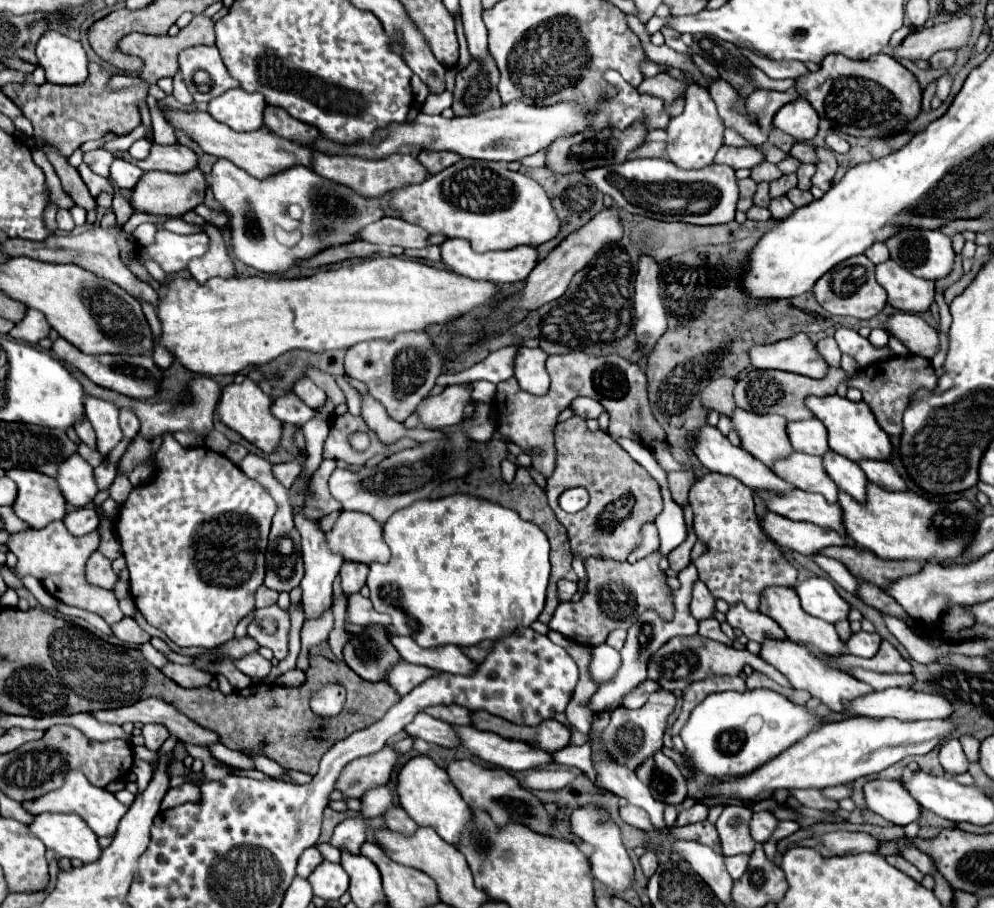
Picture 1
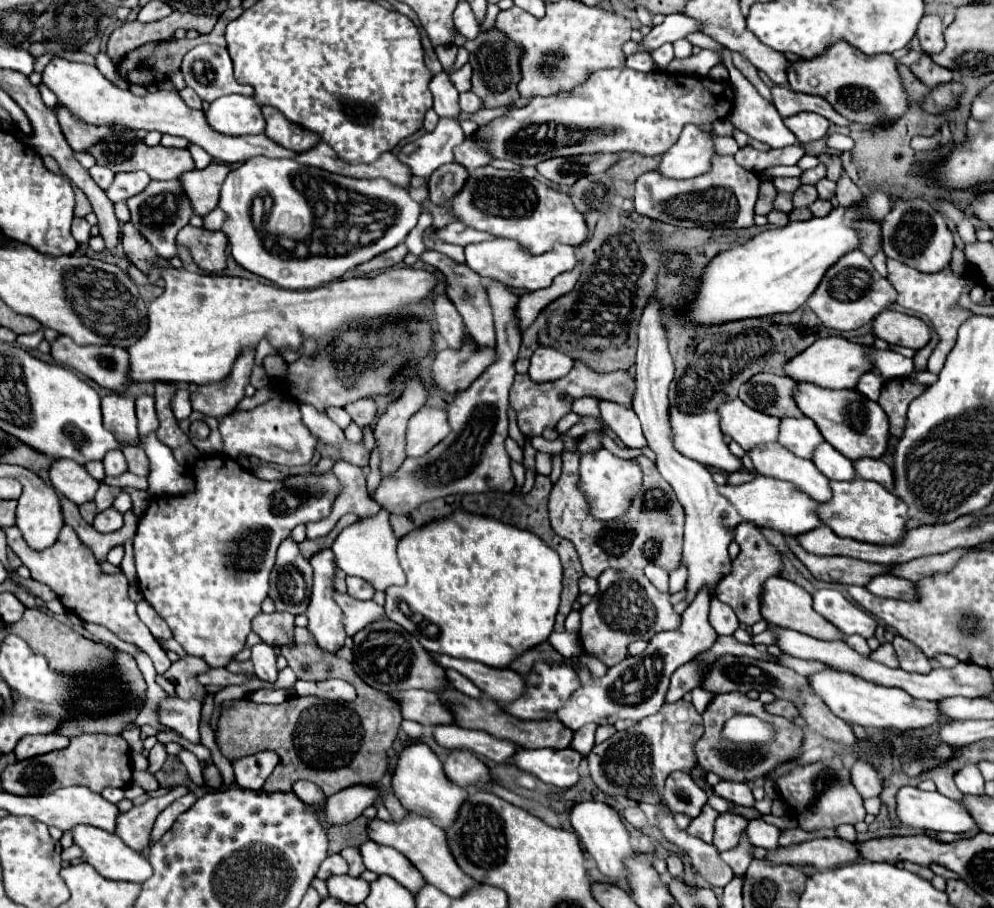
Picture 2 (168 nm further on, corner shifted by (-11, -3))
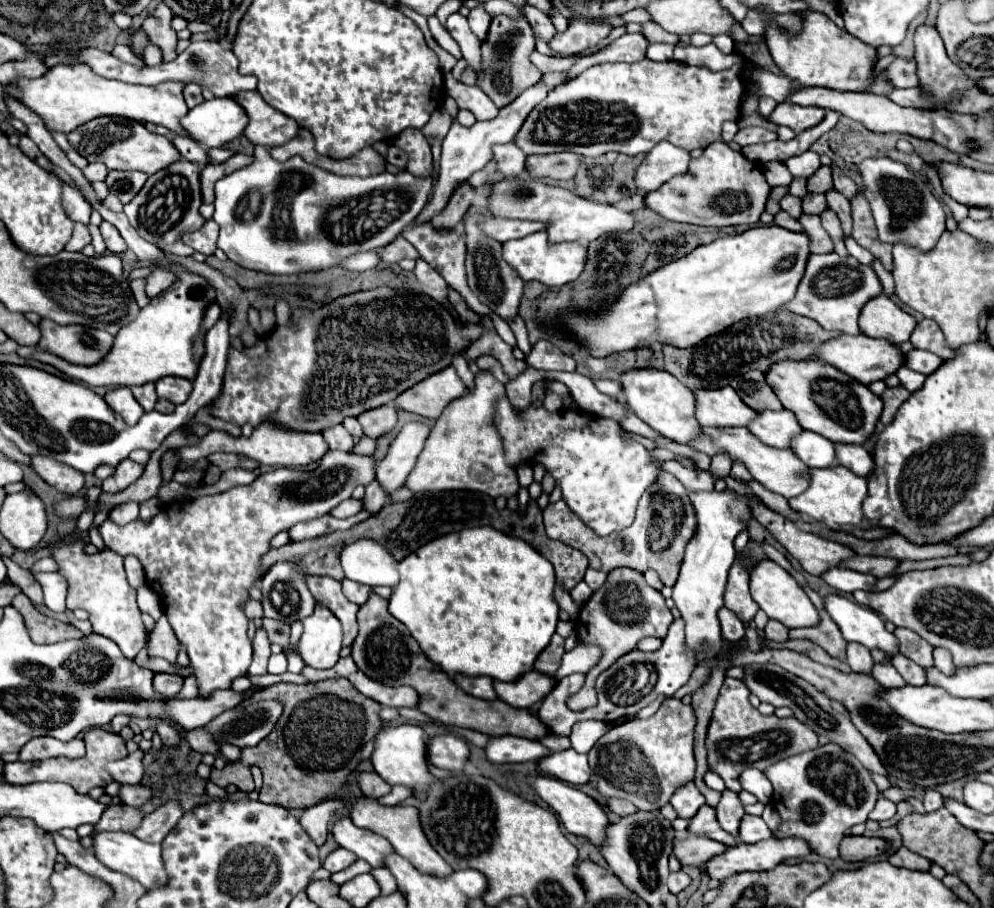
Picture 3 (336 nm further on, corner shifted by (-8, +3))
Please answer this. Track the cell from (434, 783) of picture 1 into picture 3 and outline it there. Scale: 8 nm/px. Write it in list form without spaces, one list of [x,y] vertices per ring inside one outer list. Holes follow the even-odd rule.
[[[404,723],[404,725],[396,725],[396,727],[382,727],[374,737],[374,753],[370,757],[374,771],[386,783],[412,787],[414,793],[420,795],[420,791],[424,791],[424,787],[428,787],[428,783],[432,783],[432,779],[434,779],[428,771],[428,763],[426,763],[426,741],[428,741],[428,735],[418,725]]]

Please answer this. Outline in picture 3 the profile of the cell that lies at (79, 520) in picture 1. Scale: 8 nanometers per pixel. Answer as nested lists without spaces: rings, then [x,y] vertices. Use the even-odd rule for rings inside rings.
[[[128,501],[128,503],[122,503],[120,507],[114,507],[112,515],[108,515],[108,519],[112,519],[118,525],[126,525],[126,523],[136,521],[138,513],[140,513],[140,503]]]

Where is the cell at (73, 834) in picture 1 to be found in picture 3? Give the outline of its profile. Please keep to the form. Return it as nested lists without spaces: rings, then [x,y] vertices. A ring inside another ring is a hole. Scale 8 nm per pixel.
[[[108,831],[108,833],[94,833],[94,849],[96,849],[96,857],[106,867],[110,867],[114,871],[120,871],[120,873],[140,881],[146,889],[154,889],[158,885],[168,883],[168,875],[166,875],[166,869],[164,869],[162,847],[160,845],[152,845],[152,843],[140,841],[132,833]]]

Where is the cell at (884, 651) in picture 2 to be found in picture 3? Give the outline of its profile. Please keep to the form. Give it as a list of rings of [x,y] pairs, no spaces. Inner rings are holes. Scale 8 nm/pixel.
[[[896,655],[896,659],[892,659],[892,665],[904,677],[904,681],[908,685],[914,685],[914,687],[926,685],[926,673],[924,673],[924,669],[920,665],[912,663],[910,659],[906,659],[904,655]]]

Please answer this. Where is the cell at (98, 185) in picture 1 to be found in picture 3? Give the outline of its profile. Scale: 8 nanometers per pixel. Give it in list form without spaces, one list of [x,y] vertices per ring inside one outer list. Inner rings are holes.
[[[180,159],[166,169],[154,173],[148,177],[146,185],[140,189],[140,195],[132,199],[124,207],[124,213],[130,221],[130,225],[140,233],[142,239],[158,245],[162,251],[174,253],[174,255],[192,255],[192,247],[186,247],[182,243],[182,231],[196,231],[204,225],[204,217],[198,213],[202,205],[202,191],[200,191],[200,171],[202,167],[196,163],[190,163],[186,159]]]

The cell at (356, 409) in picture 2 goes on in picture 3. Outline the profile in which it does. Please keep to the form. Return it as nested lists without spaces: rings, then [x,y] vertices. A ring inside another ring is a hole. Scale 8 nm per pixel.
[[[386,405],[386,407],[378,407],[376,411],[366,411],[364,415],[358,417],[358,421],[364,427],[364,435],[378,439],[382,435],[388,435],[396,427],[398,413],[392,405]]]

